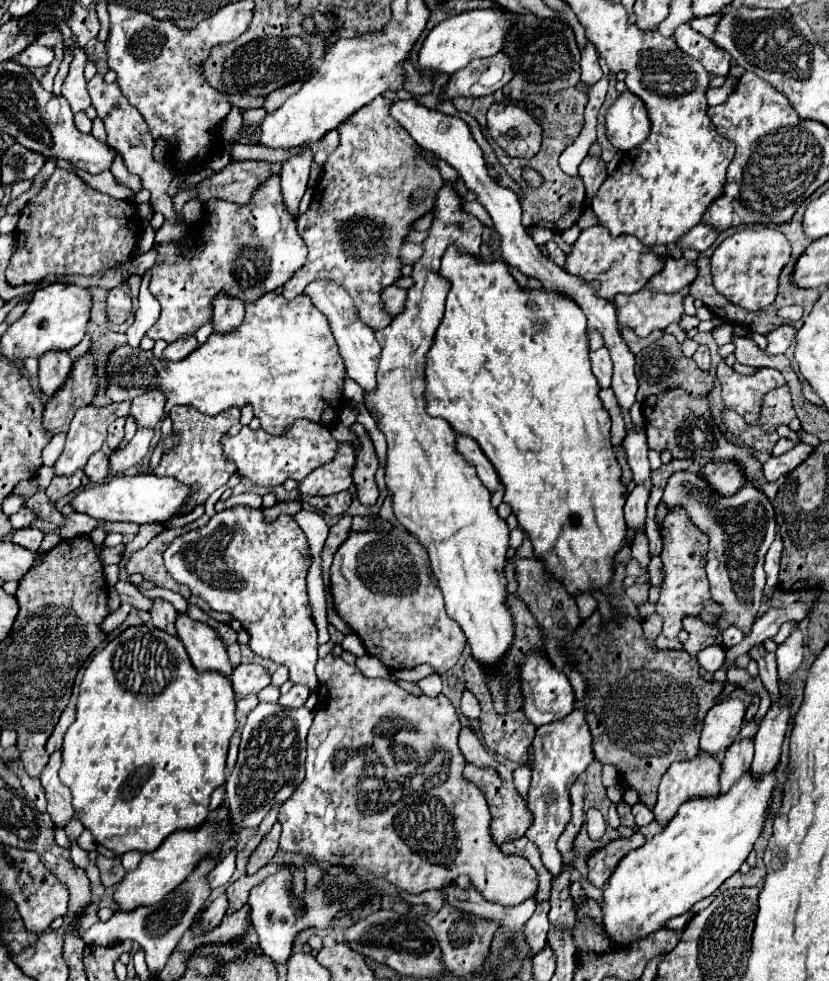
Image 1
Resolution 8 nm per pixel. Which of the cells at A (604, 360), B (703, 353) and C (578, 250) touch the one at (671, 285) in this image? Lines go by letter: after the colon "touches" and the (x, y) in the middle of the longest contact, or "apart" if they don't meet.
A: apart
B: apart
C: touches (653, 274)

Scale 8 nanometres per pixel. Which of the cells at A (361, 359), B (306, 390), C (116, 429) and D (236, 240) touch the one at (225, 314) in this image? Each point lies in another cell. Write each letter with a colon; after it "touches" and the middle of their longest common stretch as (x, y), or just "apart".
A: apart
B: touches (234, 327)
C: apart
D: touches (226, 292)

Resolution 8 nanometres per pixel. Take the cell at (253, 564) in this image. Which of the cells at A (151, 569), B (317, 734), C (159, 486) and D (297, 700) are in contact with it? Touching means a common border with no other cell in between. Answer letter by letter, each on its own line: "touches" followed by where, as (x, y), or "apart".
A: touches (169, 572)
B: touches (316, 675)
C: apart
D: touches (303, 685)

